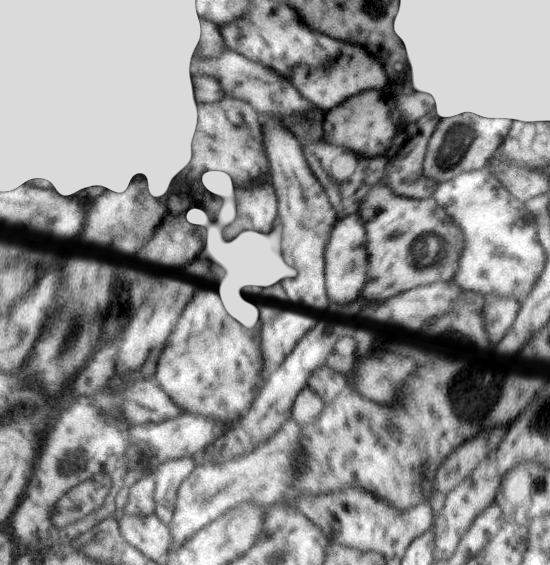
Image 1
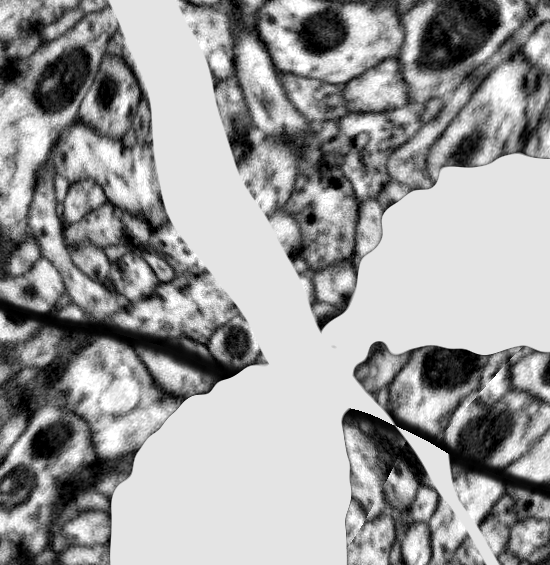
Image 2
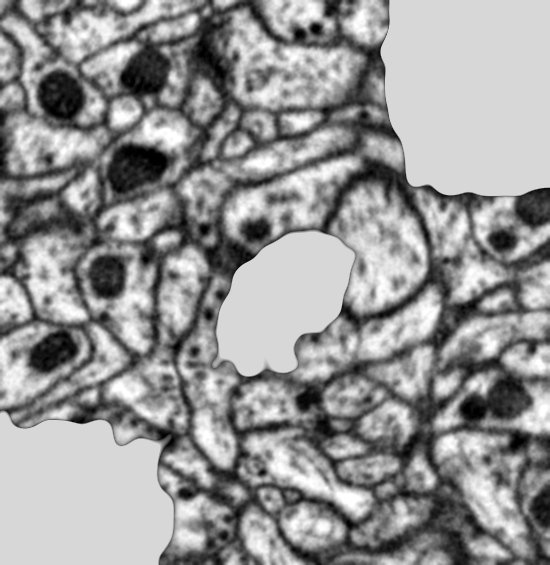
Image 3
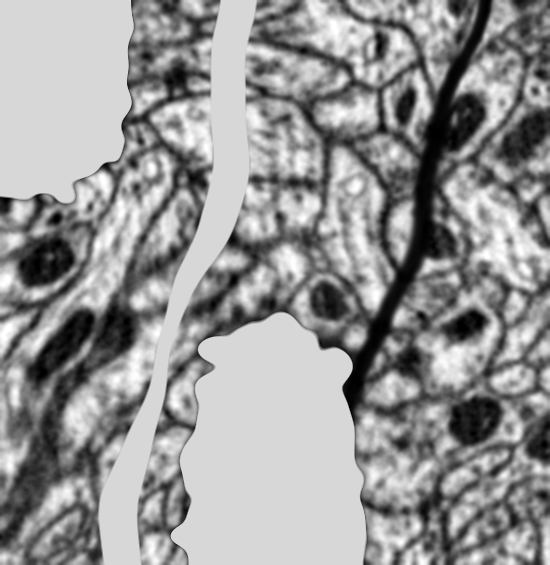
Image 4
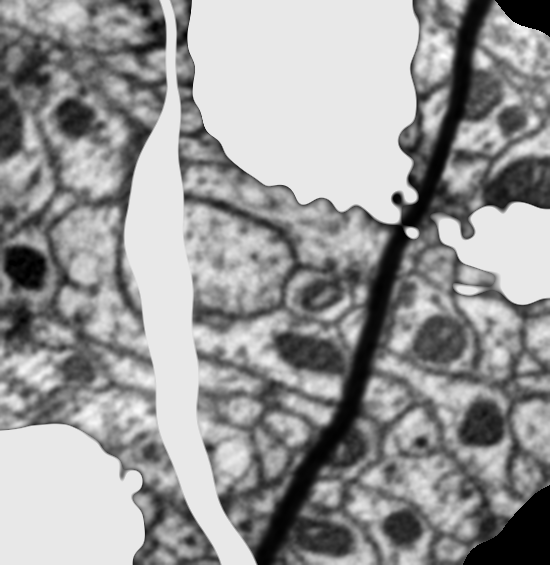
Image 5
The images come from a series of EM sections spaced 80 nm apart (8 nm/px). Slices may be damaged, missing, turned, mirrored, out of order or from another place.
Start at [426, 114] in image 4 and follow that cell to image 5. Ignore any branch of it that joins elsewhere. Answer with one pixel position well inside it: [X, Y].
[460, 178]

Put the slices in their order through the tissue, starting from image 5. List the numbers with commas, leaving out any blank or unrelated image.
5, 2, 3, 1, 4

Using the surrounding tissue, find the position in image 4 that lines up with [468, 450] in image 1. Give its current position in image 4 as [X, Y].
[471, 465]

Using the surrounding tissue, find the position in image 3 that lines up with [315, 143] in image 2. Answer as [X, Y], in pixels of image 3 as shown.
[195, 412]

